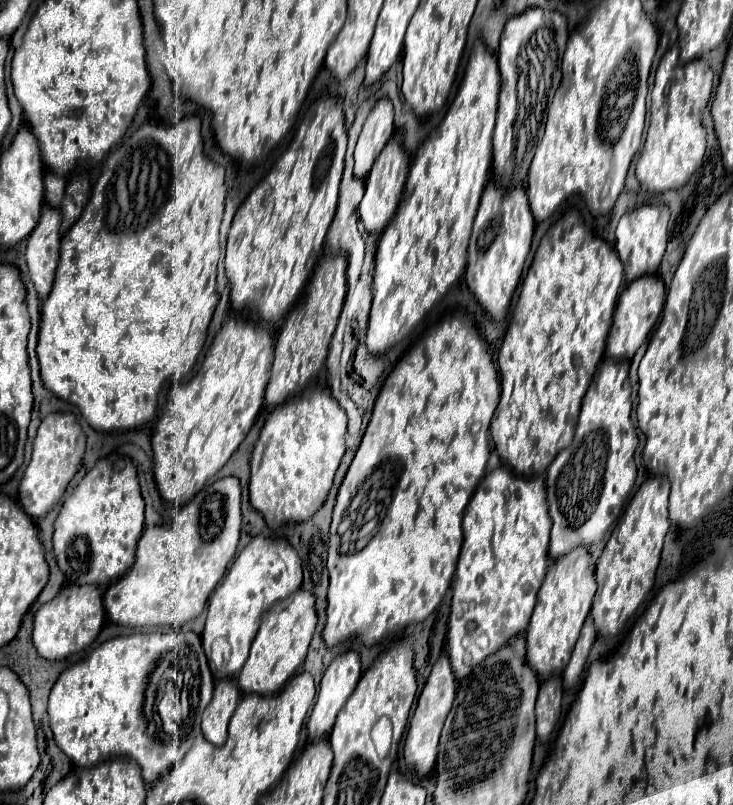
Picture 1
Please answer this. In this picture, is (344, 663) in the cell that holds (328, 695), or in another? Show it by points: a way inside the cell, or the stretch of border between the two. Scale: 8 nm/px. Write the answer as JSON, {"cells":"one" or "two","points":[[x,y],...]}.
{"cells":"one","points":[[335,692]]}

